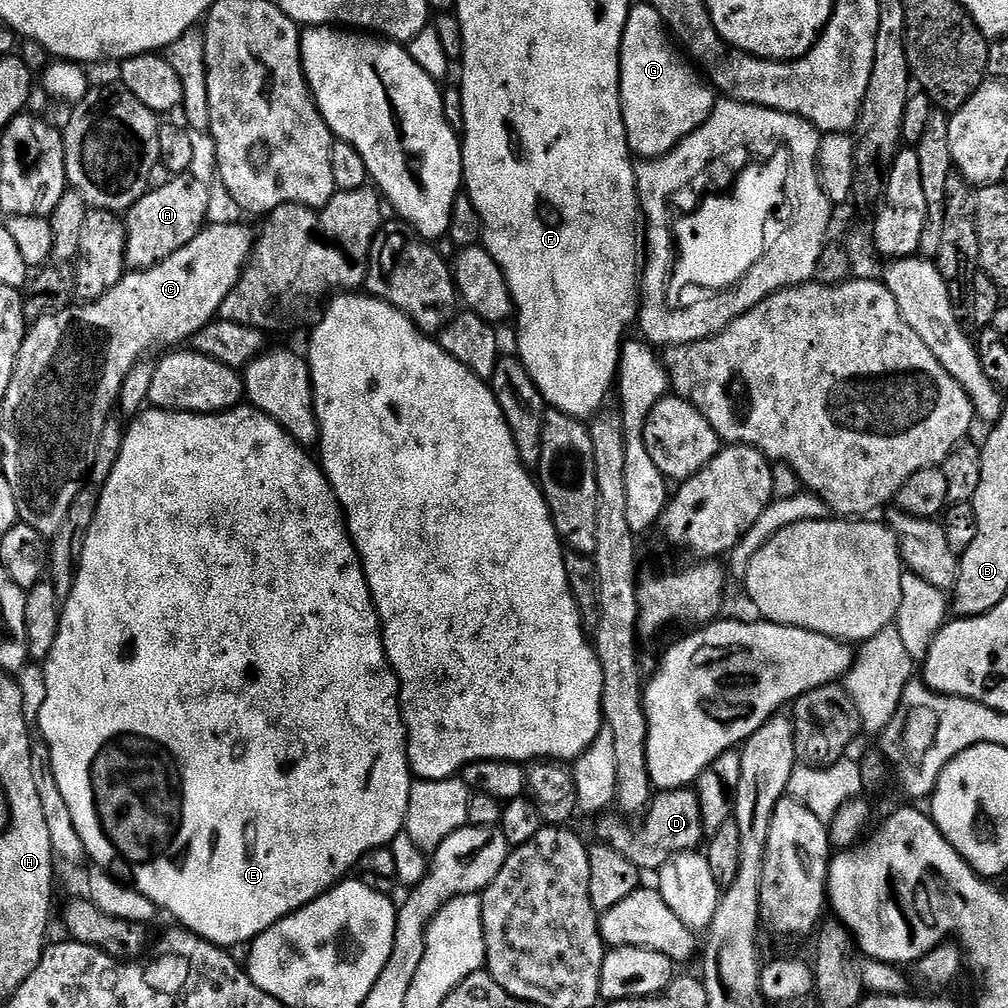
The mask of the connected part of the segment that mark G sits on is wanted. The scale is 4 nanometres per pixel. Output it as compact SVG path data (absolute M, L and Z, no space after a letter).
M633 3L620 51L620 100L624 103L628 142L644 158L664 156L682 138L702 127L718 99L717 89L676 53L664 25L665 13L652 4Z

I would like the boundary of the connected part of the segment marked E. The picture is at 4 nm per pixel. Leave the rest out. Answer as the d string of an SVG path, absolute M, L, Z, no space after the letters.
M152 406L152 407L149 407L149 408L148 408L148 409L147 409L147 410L144 410L144 411L141 411L141 412L140 412L140 413L139 413L139 415L137 415L137 416L136 416L136 417L135 417L135 419L133 419L133 420L132 420L132 421L131 421L131 422L133 422L133 424L132 424L132 425L130 425L130 426L129 426L129 428L128 428L128 426L127 426L127 428L126 428L126 431L125 431L125 432L124 432L124 441L123 441L123 442L122 442L122 446L121 446L121 452L120 452L120 453L119 453L119 454L118 454L118 458L117 458L117 464L116 464L116 465L115 465L115 466L114 466L114 468L113 468L113 470L112 470L112 472L111 472L111 474L110 474L110 475L109 475L109 478L108 478L108 480L107 480L107 482L105 482L105 484L104 484L104 487L103 487L103 488L101 488L101 489L99 489L99 495L100 495L100 501L98 501L98 503L97 503L97 513L96 513L96 514L94 514L94 520L93 520L93 524L92 524L92 525L91 525L91 526L90 526L90 528L89 528L89 532L88 532L88 536L87 536L87 537L86 537L86 538L85 538L85 542L84 542L84 546L83 546L83 548L81 548L81 549L80 549L80 550L79 550L79 552L78 552L78 567L77 567L77 568L76 568L76 570L75 570L75 580L74 580L74 582L73 582L73 586L72 586L72 588L71 588L71 589L70 589L70 595L72 595L72 597L70 597L70 598L69 598L69 600L68 600L68 597L67 597L67 600L66 600L66 601L65 601L65 602L64 602L64 603L63 603L63 606L62 606L62 611L61 611L61 614L60 614L60 628L59 628L59 630L57 630L57 632L56 632L56 640L55 640L55 641L54 641L54 642L53 642L53 644L52 644L52 649L51 649L51 650L50 650L50 652L49 652L49 654L48 654L48 657L47 657L47 659L46 659L46 660L44 660L44 661L43 661L43 664L42 664L42 667L44 667L44 705L42 705L42 706L41 706L41 708L40 708L40 726L41 726L41 728L42 728L42 729L43 729L43 730L44 730L44 734L45 734L45 736L46 736L46 737L47 737L47 738L48 738L48 746L49 746L49 748L50 748L50 749L51 749L51 750L52 750L52 758L50 758L50 760L51 760L51 763L52 763L52 764L56 764L56 765L57 765L57 766L58 766L58 767L59 767L59 768L60 768L60 777L61 777L61 779L62 779L62 782L63 782L63 783L65 783L65 785L66 785L66 791L68 791L68 795L69 795L69 797L68 797L68 798L69 798L69 799L70 799L70 800L73 800L73 803L72 803L72 804L71 804L71 805L70 805L70 807L69 807L69 809L70 809L70 810L71 810L71 812L72 812L72 814L73 814L73 817L74 817L74 820L80 820L80 823L81 823L81 825L82 825L82 826L83 826L83 828L84 828L84 833L86 833L86 834L88 834L88 835L89 835L89 839L92 839L92 840L96 840L96 841L101 841L101 840L103 840L103 838L105 838L105 839L107 839L107 840L108 840L108 841L109 841L109 843L111 843L111 844L112 844L112 846L113 846L113 848L114 848L114 850L115 850L115 851L116 851L116 856L117 856L117 857L119 857L119 859L120 859L120 860L121 860L121 858L122 858L122 859L124 859L124 860L125 860L125 862L126 862L126 863L128 863L128 864L129 864L129 866L130 866L130 867L132 867L132 876L133 876L133 878L134 878L134 879L136 879L136 881L134 881L134 884L135 884L135 887L136 887L136 888L137 888L137 889L139 889L139 891L140 891L140 892L141 892L141 893L143 893L143 895L144 895L144 896L145 896L145 897L146 897L146 895L148 895L148 896L149 896L149 898L150 898L150 899L152 899L152 900L154 900L154 901L156 901L156 902L164 902L164 904L165 904L165 906L166 906L166 907L168 907L168 908L169 908L169 910L170 910L170 911L172 911L172 912L173 912L173 914L174 914L174 915L176 915L176 916L180 916L180 920L179 920L179 923L180 923L180 924L181 924L181 925L183 925L183 927L185 927L185 928L187 928L187 929L188 929L188 931L189 931L189 932L195 932L195 933L196 933L196 935L198 935L198 936L201 936L201 938L202 938L202 939L204 939L204 940L208 940L208 941L210 941L210 943L212 943L212 944L219 944L219 945L221 945L221 946L233 946L233 945L232 945L232 944L244 944L244 943L245 943L245 944L244 944L244 945L247 945L247 944L248 944L248 943L249 943L249 942L251 942L251 941L253 941L253 940L255 940L255 939L256 939L256 937L258 937L258 936L261 936L261 934L263 934L263 932L265 932L265 930L266 930L266 929L268 929L268 928L269 928L269 927L270 927L270 926L274 926L274 925L275 925L275 924L276 924L276 923L277 923L277 922L278 922L278 921L280 921L280 920L281 920L281 919L282 919L282 918L283 918L283 916L288 916L288 915L289 915L289 914L290 914L290 913L292 913L292 912L294 912L294 911L296 911L296 909L298 909L298 908L303 908L303 907L304 907L304 905L306 905L306 904L309 904L309 902L311 902L311 901L312 901L312 900L317 900L317 898L318 898L318 897L320 897L320 893L321 893L321 892L326 892L326 891L328 891L328 889L329 889L329 888L331 888L331 887L332 887L332 885L333 885L333 884L338 884L338 883L340 883L340 881L341 881L341 880L343 880L343 879L345 879L345 877L347 877L347 876L348 876L348 875L349 875L349 873L351 873L351 872L348 872L348 871L350 871L350 870L351 870L351 868L352 868L352 867L354 867L354 866L355 866L355 864L356 864L356 867L357 867L357 865L359 865L359 864L360 864L360 863L361 863L361 861L363 861L363 858L364 858L364 856L365 856L365 855L366 855L366 853L367 853L367 852L369 852L369 851L370 851L370 850L374 850L374 849L375 849L375 848L383 848L383 847L385 847L385 846L388 846L388 845L391 845L391 844L392 844L392 843L393 843L393 842L392 842L392 841L391 841L391 840L392 840L392 839L394 839L394 838L395 838L395 836L396 836L396 835L398 835L398 834L399 834L399 832L401 832L401 833L403 833L403 832L404 832L404 831L405 831L405 828L406 828L406 827L405 827L405 820L406 820L406 818L407 818L407 812L408 812L408 807L409 807L409 806L410 806L410 802L411 802L411 790L412 790L412 786L413 786L413 783L414 783L414 773L413 773L413 771L412 771L412 769L411 769L411 767L410 767L410 765L409 765L409 762L408 762L408 730L407 730L407 727L406 727L406 712L405 712L405 709L404 709L404 708L403 708L403 707L402 707L402 689L401 689L401 686L400 686L400 678L399 678L399 676L397 676L397 675L396 675L396 669L395 669L395 668L393 668L393 666L392 666L392 662L391 662L391 659L390 659L390 657L389 657L389 655L388 655L388 650L387 650L387 648L385 648L385 647L384 647L384 634L383 634L383 631L382 631L382 621L381 621L381 618L380 618L380 609L379 609L379 608L378 608L378 607L377 607L377 604L376 604L376 602L375 602L375 599L374 599L374 597L373 597L373 595L372 595L372 587L371 587L371 585L370 585L370 584L369 584L369 583L368 583L368 573L367 573L367 572L365 572L365 571L364 571L364 561L363 561L363 560L361 560L361 559L360 559L360 549L359 549L359 548L357 548L357 546L356 546L356 541L355 541L355 540L353 540L353 539L352 539L352 534L351 534L351 531L350 531L350 525L349 525L349 523L348 523L348 521L347 521L347 519L346 519L346 512L345 512L345 509L344 509L344 508L343 508L343 507L342 507L342 500L341 500L341 497L340 497L340 496L339 496L339 495L338 495L338 493L337 493L337 491L336 491L336 489L335 489L335 488L333 488L333 486L332 486L332 482L331 482L331 480L329 480L329 478L328 478L328 474L327 474L327 472L325 472L325 471L324 471L324 469L323 469L323 467L321 467L321 465L320 465L320 464L319 464L319 463L318 463L318 460L317 460L317 457L316 457L316 456L315 456L315 455L313 455L313 456L314 456L314 457L312 457L312 456L311 456L311 454L310 454L310 453L308 453L308 452L307 452L307 450L306 450L306 449L304 449L304 448L303 448L303 446L302 446L302 445L300 445L300 444L299 444L299 442L300 442L300 443L301 443L301 441L300 441L300 440L299 440L299 439L296 439L296 440L297 440L297 441L296 441L296 440L291 440L291 438L290 438L290 437L288 437L288 432L289 432L289 429L288 429L288 428L287 428L287 427L285 427L285 425L284 425L284 424L283 424L283 423L280 423L280 422L278 422L278 421L277 421L277 419L276 419L276 417L274 417L274 416L270 416L270 415L268 415L268 413L266 413L266 412L262 412L262 411L260 411L260 409L259 409L259 408L257 408L257 407L255 407L255 406L247 406L247 407L248 407L248 408L244 408L244 407L245 407L245 406L237 406L237 407L234 407L234 408L229 408L229 409L228 409L228 411L226 411L226 412L214 412L214 413L211 413L211 414L205 414L205 413L203 413L203 412L181 412L181 411L179 411L179 410L169 410L169 409L166 409L166 408L158 408L158 407L155 407L155 406Z

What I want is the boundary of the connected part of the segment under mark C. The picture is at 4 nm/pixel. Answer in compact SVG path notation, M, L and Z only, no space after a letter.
M209 223L193 240L186 242L186 246L182 246L182 250L170 254L170 258L159 260L159 262L152 264L149 268L138 268L129 271L120 279L118 286L114 286L110 291L102 294L96 300L80 302L84 304L73 303L71 306L61 306L55 310L45 311L41 315L44 317L33 328L31 325L25 331L22 350L18 354L18 362L14 370L14 376L17 377L18 391L21 392L21 402L18 409L15 430L18 437L18 449L20 448L20 472L24 475L24 484L28 487L28 496L32 499L33 506L42 515L49 516L55 522L64 521L67 517L67 512L73 506L75 499L78 498L78 494L83 491L92 471L95 456L98 454L102 432L110 427L108 415L111 414L112 407L114 409L117 407L120 399L120 391L131 368L140 360L145 359L150 353L148 351L155 344L172 344L168 346L176 346L179 345L176 344L179 340L191 341L197 332L200 332L208 324L211 324L213 320L217 319L220 316L222 302L226 302L230 290L234 290L234 286L240 281L240 275L244 273L244 266L248 263L253 251L254 236L252 240L252 232L250 229L243 228L240 224Z

